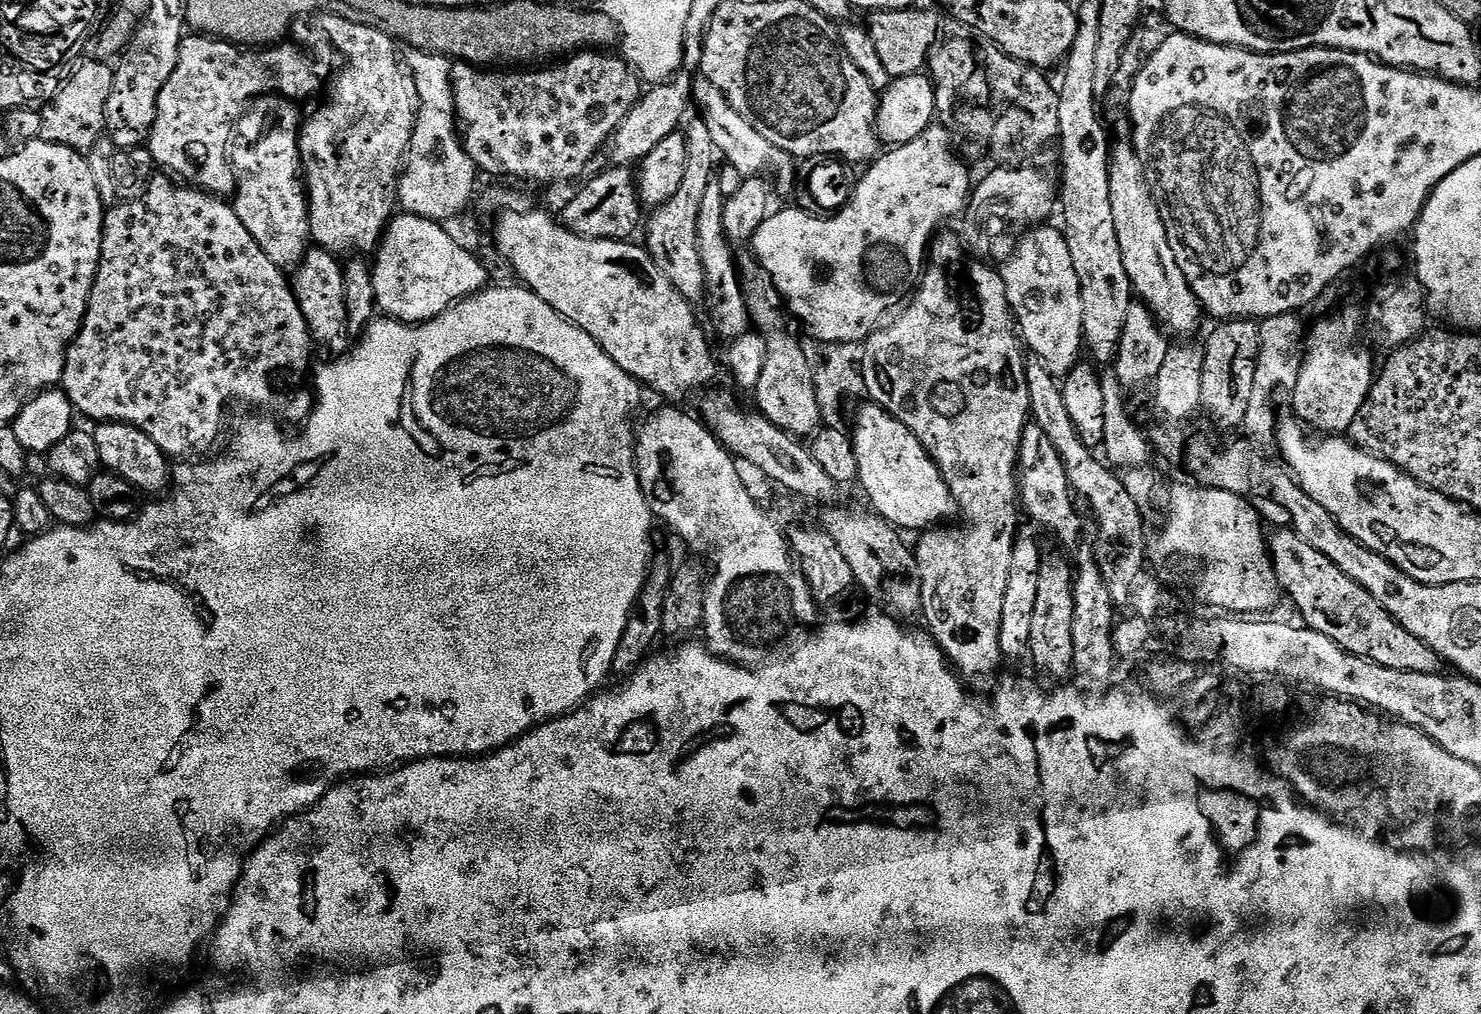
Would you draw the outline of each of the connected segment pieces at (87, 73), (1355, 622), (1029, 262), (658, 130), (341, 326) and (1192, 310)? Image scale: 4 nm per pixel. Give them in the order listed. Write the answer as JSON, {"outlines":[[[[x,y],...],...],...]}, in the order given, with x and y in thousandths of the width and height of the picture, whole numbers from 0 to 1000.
{"outlines":[[[[60,57],[57,63],[53,64],[49,69],[49,76],[46,75],[29,104],[27,110],[27,134],[37,142],[44,142],[51,150],[58,152],[63,144],[63,140],[66,140],[66,136],[71,133],[72,101],[76,85],[77,67],[75,62]]],[[[862,520],[859,526],[856,536],[862,572],[869,591],[870,588],[873,598],[878,603],[880,610],[878,612],[883,618],[895,625],[895,629],[903,633],[903,637],[910,643],[941,661],[973,662],[974,652],[970,642],[950,623],[932,596],[928,594],[922,581],[907,566],[895,546],[885,538],[885,535],[880,533],[872,520]]],[[[708,224],[693,226],[674,267],[693,346],[703,355],[710,371],[718,373],[730,357],[729,345],[733,342],[731,286],[718,228]]],[[[457,73],[448,83],[441,83],[433,94],[420,121],[416,126],[412,139],[413,161],[416,164],[427,164],[437,156],[448,137],[460,129],[465,110],[465,102],[468,102],[468,76]]],[[[215,243],[210,244],[197,272],[198,288],[207,314],[211,336],[224,347],[223,350],[234,350],[238,341],[235,327],[234,298],[232,294],[232,261],[225,250]]],[[[760,136],[750,143],[748,160],[749,172],[749,203],[752,203],[752,227],[755,227],[755,240],[758,257],[764,279],[764,287],[774,300],[778,311],[789,328],[805,327],[812,313],[810,296],[806,290],[787,231],[786,210],[781,200],[781,190],[775,179],[775,171],[770,159],[764,137]]]]}

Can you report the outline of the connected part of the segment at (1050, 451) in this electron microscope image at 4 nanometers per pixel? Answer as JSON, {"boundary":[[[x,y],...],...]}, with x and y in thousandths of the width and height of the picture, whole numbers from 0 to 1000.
{"boundary":[[[695,416],[691,424],[687,451],[689,466],[689,495],[691,504],[705,523],[716,536],[725,539],[728,534],[731,519],[724,497],[725,489],[721,475],[721,468],[717,459],[716,450],[712,438],[706,432],[706,425]]]}

